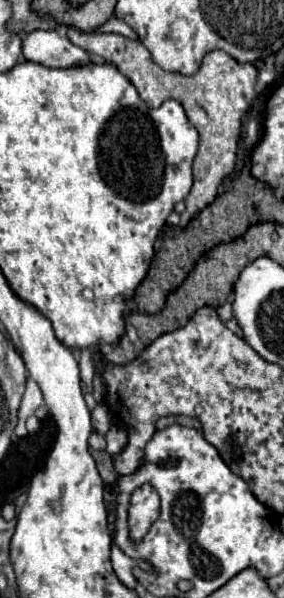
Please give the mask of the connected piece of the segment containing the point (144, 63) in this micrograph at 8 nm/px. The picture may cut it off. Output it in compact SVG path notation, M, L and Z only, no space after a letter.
M69 27L67 37L77 47L85 49L95 57L99 55L101 59L113 63L123 75L129 75L131 83L137 87L139 95L149 107L159 107L165 97L173 97L183 105L189 123L199 131L199 151L193 161L193 187L185 199L185 211L181 213L179 223L181 227L185 227L203 207L207 207L217 197L219 183L235 167L237 141L241 135L241 117L255 99L257 69L251 63L239 63L225 51L215 49L205 55L205 61L201 63L201 69L195 75L181 77L177 73L163 71L157 63L153 63L143 43L127 39L123 35L99 31L85 33L75 27Z

